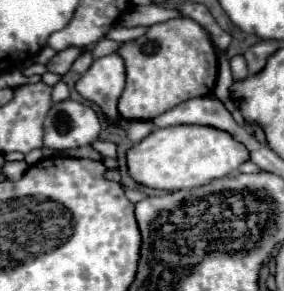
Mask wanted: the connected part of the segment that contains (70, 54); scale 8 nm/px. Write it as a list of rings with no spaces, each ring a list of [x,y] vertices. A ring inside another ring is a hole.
[[[69,47],[69,49],[65,49],[65,51],[59,51],[59,53],[49,61],[47,69],[53,71],[53,73],[59,73],[59,75],[65,75],[65,73],[71,69],[73,61],[75,61],[83,51],[85,51],[85,47]]]

